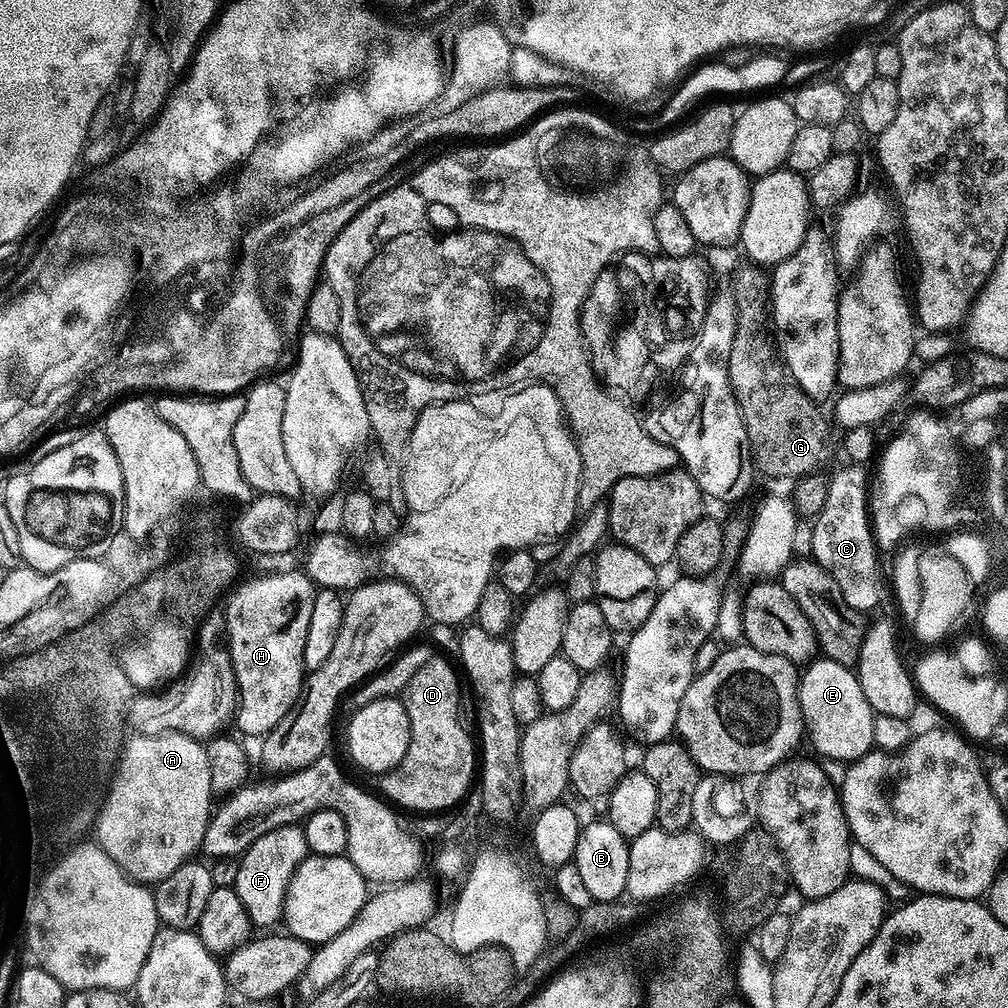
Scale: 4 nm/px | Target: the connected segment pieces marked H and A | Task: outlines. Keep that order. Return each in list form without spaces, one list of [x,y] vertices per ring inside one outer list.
[[[303,571],[296,572],[272,572],[269,576],[256,576],[253,580],[248,580],[245,584],[237,583],[231,589],[228,604],[226,603],[226,649],[228,655],[232,658],[234,674],[236,675],[236,686],[239,692],[238,707],[235,710],[234,724],[237,724],[248,736],[257,736],[263,738],[268,733],[275,730],[280,724],[285,723],[291,717],[294,709],[299,705],[302,699],[302,693],[306,687],[306,669],[304,666],[304,651],[306,650],[306,629],[310,626],[310,614],[314,611],[314,598],[318,591],[317,585],[313,584],[311,578],[304,575]]]
[[[164,732],[154,734],[153,736],[142,736],[139,734],[131,737],[133,740],[129,744],[123,745],[119,765],[110,781],[108,795],[104,798],[104,807],[101,808],[99,817],[94,825],[94,832],[100,835],[99,844],[104,847],[109,854],[116,859],[116,863],[137,882],[159,882],[165,880],[170,874],[174,874],[174,870],[178,870],[178,866],[189,863],[193,859],[195,852],[201,851],[204,835],[208,829],[208,821],[212,818],[214,811],[214,803],[212,797],[214,791],[211,782],[211,759],[208,756],[208,749],[199,739],[188,736],[184,732]]]

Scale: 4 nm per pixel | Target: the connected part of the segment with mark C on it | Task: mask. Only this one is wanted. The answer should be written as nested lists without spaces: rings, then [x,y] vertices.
[[[845,463],[843,467],[844,468],[838,469],[833,476],[830,476],[830,479],[828,480],[828,493],[826,494],[826,506],[822,506],[822,510],[815,516],[814,523],[811,525],[812,551],[810,556],[811,559],[815,560],[817,564],[823,566],[824,569],[832,575],[834,582],[838,582],[838,590],[842,590],[842,598],[846,598],[846,602],[850,602],[850,606],[854,610],[868,614],[871,613],[871,608],[876,608],[880,604],[880,564],[876,561],[876,541],[878,540],[874,535],[873,525],[870,523],[870,512],[868,516],[868,504],[870,508],[870,496],[868,500],[868,476],[864,473],[864,471],[866,471],[865,465]]]

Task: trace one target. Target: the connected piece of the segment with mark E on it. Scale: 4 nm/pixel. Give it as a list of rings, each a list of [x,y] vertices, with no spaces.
[[[816,658],[799,673],[799,677],[800,709],[804,715],[806,736],[809,741],[812,739],[813,746],[821,754],[828,760],[851,762],[873,751],[872,739],[874,738],[876,716],[870,702],[866,702],[866,694],[862,694],[862,686],[858,682],[855,671],[847,664],[839,664],[827,658]]]

